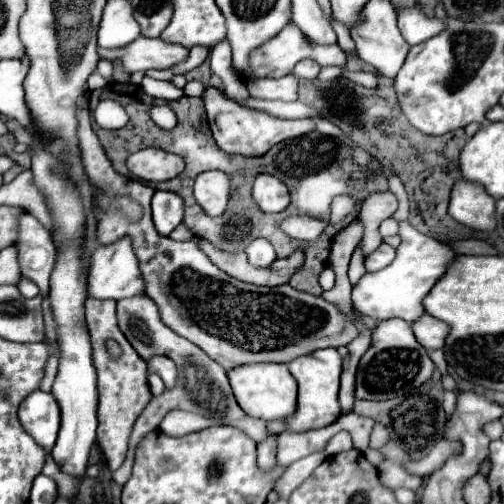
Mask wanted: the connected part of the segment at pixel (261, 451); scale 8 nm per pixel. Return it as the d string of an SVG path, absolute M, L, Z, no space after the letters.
M268 433L264 441L258 443L258 465L260 469L272 469L276 465L276 435Z

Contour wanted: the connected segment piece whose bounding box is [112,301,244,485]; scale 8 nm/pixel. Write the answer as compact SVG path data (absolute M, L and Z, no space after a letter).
M152 301L152 355L166 355L170 357L176 367L178 367L178 381L176 381L176 387L174 389L168 389L164 391L162 395L158 397L152 397L150 403L142 409L142 413L138 415L134 427L132 427L132 433L130 433L130 441L128 441L128 453L126 453L126 461L122 463L120 469L116 469L112 473L112 479L118 483L118 485L124 485L130 477L130 471L132 471L132 459L134 459L134 447L138 445L140 437L152 429L158 429L160 421L164 419L164 415L172 409L184 409L184 411L192 411L192 413L198 413L198 415L204 415L204 417L226 417L226 419L240 419L244 417L244 411L238 407L234 395L232 395L232 389L228 385L228 377L224 373L224 369L212 361L200 347L196 347L194 343L190 343L188 339L176 335L172 329L168 329L160 317L158 317L158 309Z

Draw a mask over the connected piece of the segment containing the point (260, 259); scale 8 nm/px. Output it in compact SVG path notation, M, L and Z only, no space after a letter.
M254 239L246 247L246 255L248 255L248 261L256 267L268 267L276 259L274 247L268 239Z

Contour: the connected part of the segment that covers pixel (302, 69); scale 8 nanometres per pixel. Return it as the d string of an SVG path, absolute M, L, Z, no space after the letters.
M300 61L292 73L300 79L314 79L318 75L318 71L320 71L320 67L314 61Z

